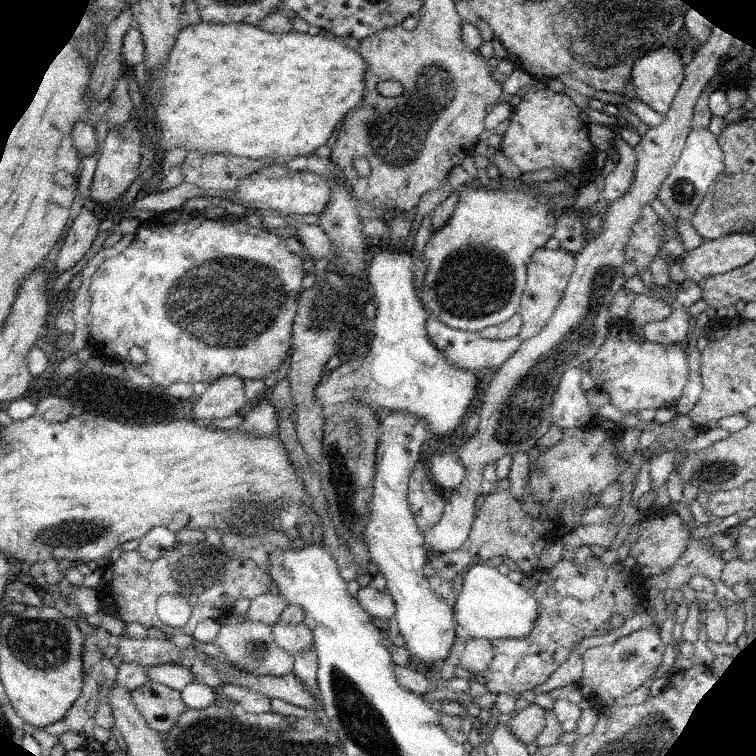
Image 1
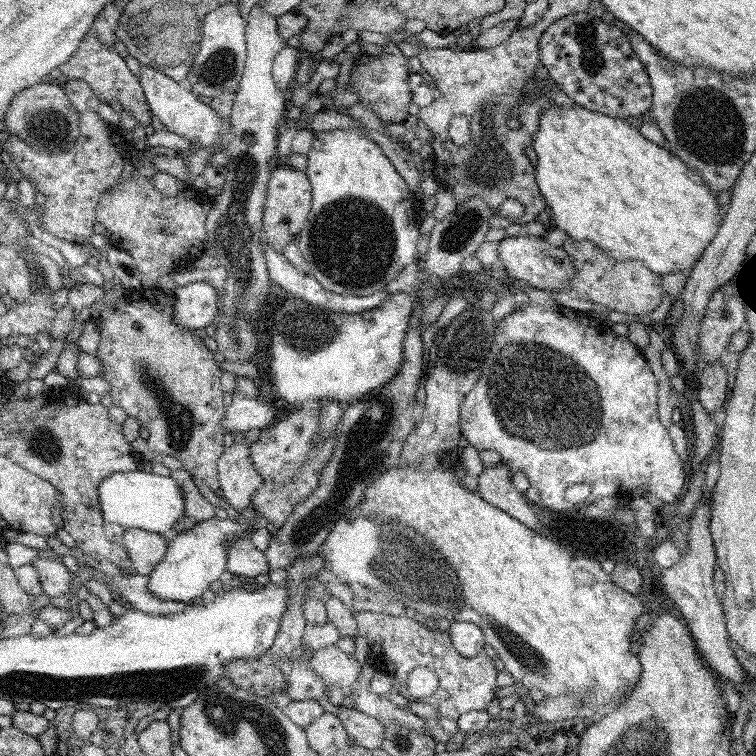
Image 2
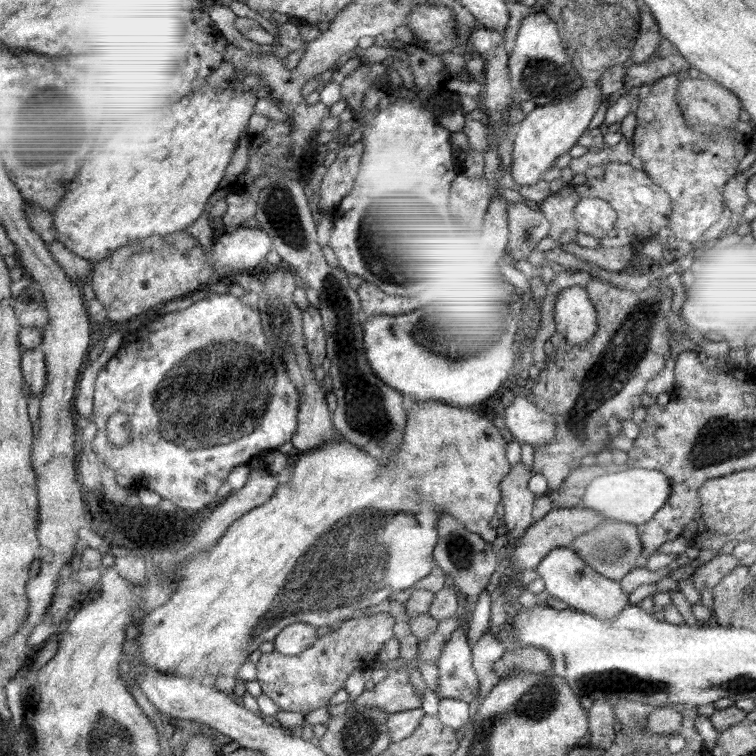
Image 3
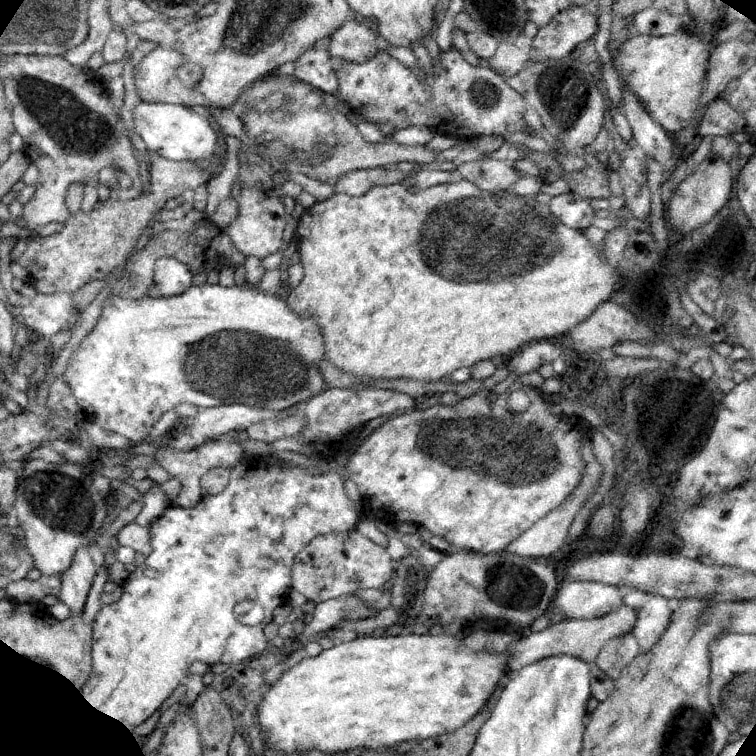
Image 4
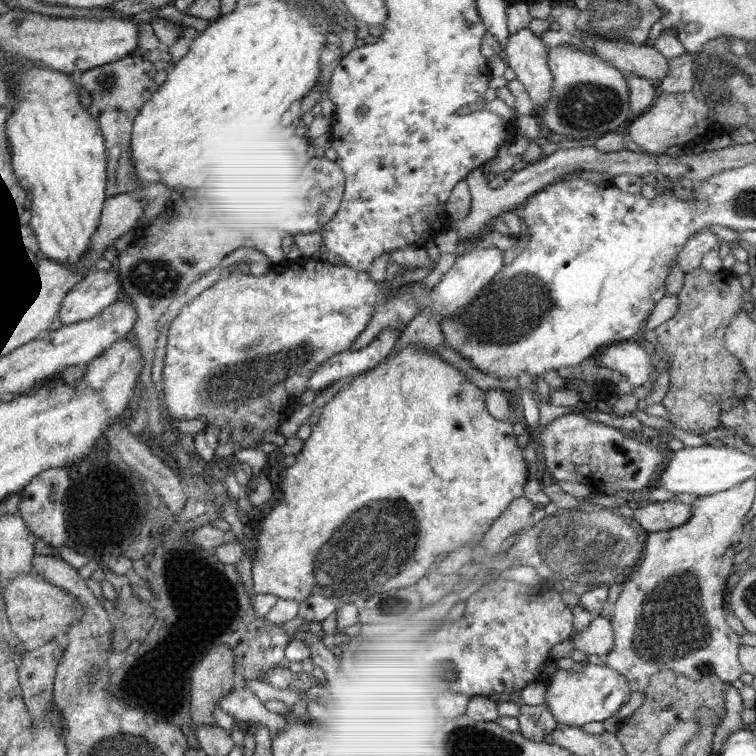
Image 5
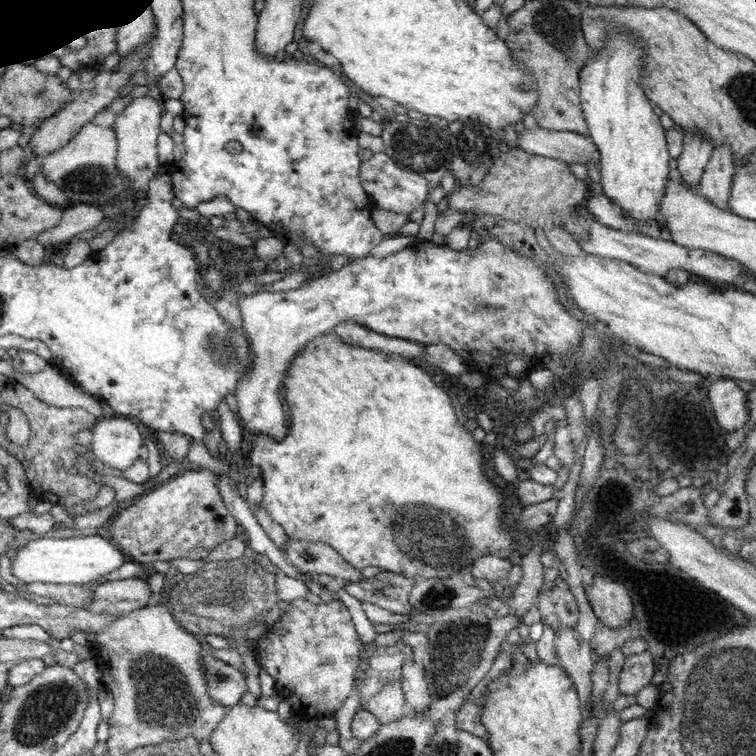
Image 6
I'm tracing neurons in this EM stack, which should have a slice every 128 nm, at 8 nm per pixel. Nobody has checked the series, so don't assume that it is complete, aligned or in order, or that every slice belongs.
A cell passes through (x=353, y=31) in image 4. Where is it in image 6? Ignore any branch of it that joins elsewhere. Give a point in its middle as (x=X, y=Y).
(x=225, y=684)

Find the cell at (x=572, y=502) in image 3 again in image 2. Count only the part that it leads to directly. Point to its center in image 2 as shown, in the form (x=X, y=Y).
(x=197, y=508)

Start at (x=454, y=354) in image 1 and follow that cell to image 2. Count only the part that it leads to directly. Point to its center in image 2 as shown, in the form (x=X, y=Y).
(x=301, y=285)

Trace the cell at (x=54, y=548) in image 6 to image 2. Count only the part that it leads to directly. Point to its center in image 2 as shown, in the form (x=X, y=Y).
(x=144, y=500)

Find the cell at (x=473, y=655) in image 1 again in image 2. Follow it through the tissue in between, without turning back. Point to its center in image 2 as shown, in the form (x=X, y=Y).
(x=145, y=550)

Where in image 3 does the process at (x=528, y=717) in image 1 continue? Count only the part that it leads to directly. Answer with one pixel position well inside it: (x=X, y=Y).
(x=710, y=574)

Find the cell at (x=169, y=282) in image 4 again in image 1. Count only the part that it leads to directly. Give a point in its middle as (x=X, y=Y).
(x=570, y=410)

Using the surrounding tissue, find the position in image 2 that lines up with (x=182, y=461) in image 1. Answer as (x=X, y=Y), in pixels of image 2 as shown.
(x=495, y=555)

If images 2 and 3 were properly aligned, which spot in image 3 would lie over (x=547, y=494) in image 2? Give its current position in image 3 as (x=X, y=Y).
(x=208, y=494)

